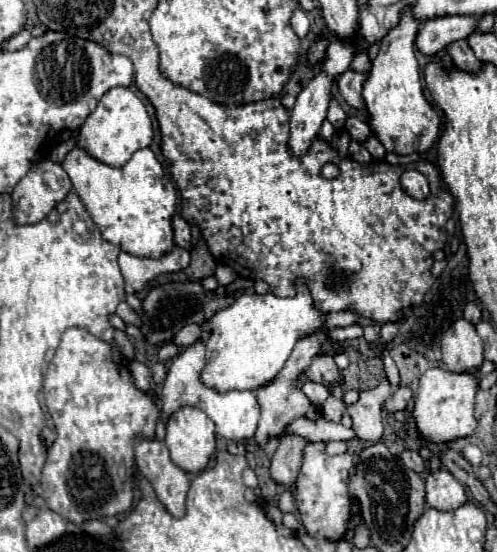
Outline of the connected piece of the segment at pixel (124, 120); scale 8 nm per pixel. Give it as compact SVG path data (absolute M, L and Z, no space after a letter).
M115 87L103 95L97 109L79 127L77 145L83 147L91 157L111 167L123 167L131 155L143 147L149 147L153 139L153 125L141 99L127 87Z

